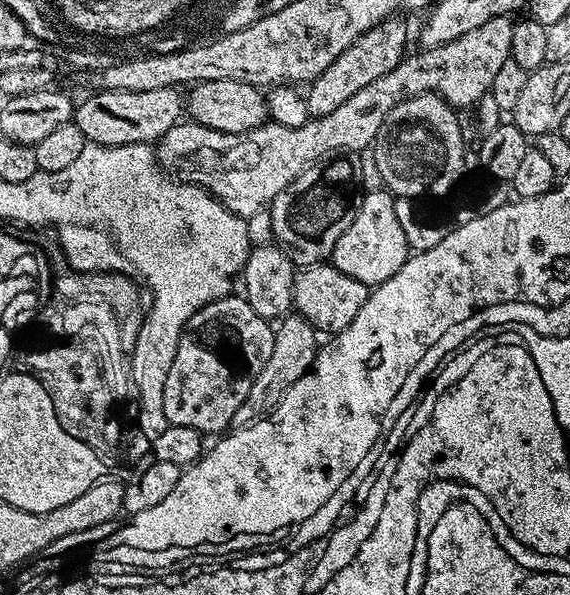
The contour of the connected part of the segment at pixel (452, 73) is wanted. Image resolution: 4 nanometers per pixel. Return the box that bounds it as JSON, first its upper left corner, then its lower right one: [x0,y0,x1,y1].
[156,16,514,218]

